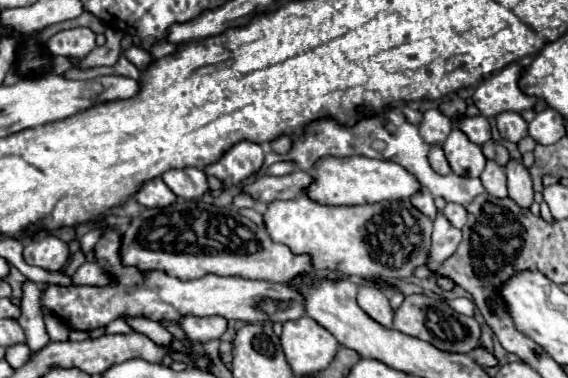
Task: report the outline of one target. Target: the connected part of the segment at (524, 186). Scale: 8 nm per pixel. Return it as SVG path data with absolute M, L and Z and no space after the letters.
M510 158L508 164L506 164L506 176L508 176L508 196L522 208L528 208L532 204L532 196L534 196L534 190L532 190L532 176L528 172L528 168Z

